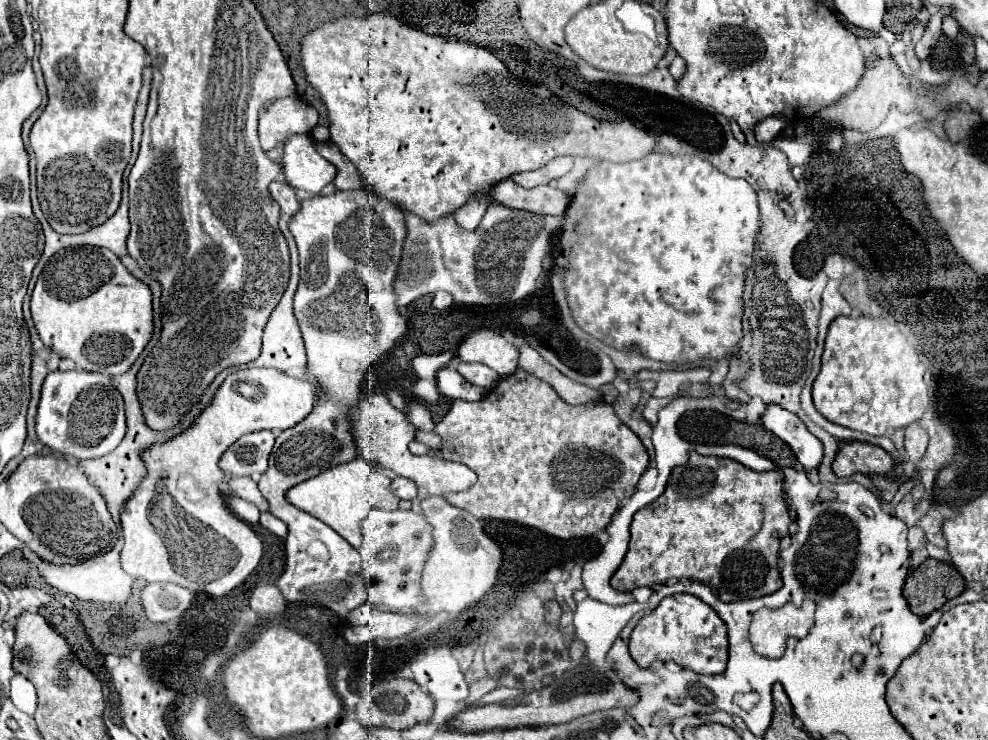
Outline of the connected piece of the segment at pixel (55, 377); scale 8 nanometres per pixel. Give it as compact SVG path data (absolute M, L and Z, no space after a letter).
M70 370L52 372L42 384L42 398L36 414L38 440L72 458L100 458L112 452L126 434L126 414L122 394L112 384L110 376Z

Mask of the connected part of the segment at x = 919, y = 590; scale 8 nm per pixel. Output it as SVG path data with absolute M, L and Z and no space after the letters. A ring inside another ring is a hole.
M928 558L908 574L904 596L908 598L912 612L928 616L934 610L940 610L948 600L960 596L964 588L966 580L952 564Z

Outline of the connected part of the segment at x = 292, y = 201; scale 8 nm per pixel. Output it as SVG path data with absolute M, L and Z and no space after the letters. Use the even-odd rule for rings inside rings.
M274 180L269 186L269 191L270 194L272 194L272 198L278 202L282 214L294 216L294 214L298 212L300 202L298 202L296 196L294 196L294 188L290 188L286 182L282 182L282 180Z

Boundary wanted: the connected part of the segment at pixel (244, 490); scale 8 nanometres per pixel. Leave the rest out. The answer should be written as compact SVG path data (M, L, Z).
M232 478L232 480L228 480L228 484L232 488L232 494L236 494L238 498L244 498L244 500L256 504L260 512L268 510L268 500L260 494L258 484L252 478Z

